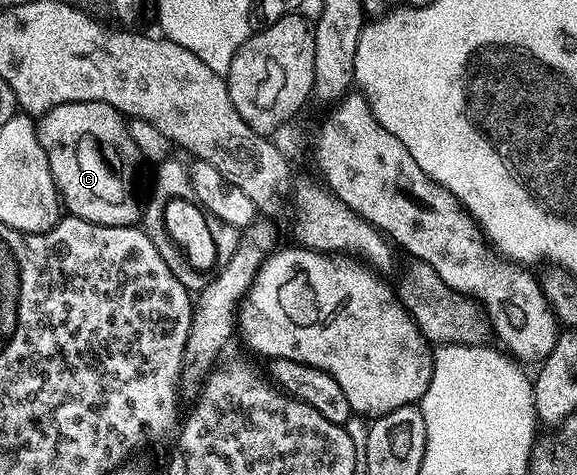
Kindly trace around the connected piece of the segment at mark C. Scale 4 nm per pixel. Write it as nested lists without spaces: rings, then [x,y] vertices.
[[[67,102],[61,106],[55,106],[39,119],[38,129],[40,132],[40,143],[44,146],[50,160],[50,170],[56,181],[56,186],[60,190],[60,196],[67,213],[73,218],[85,218],[87,222],[102,224],[103,226],[136,226],[142,218],[142,202],[136,199],[136,162],[138,155],[134,140],[130,140],[128,122],[123,114],[117,112],[110,104],[101,102]]]

